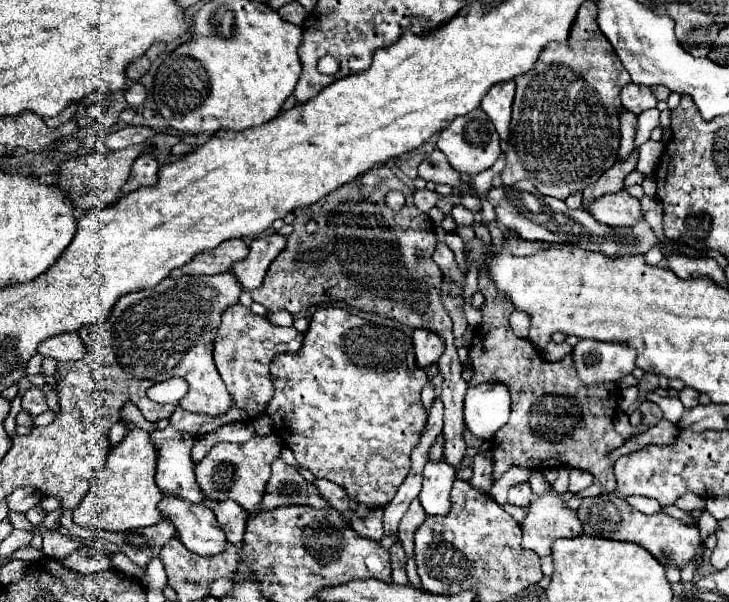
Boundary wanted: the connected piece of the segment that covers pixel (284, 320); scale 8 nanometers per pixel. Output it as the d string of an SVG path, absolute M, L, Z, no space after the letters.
M279 310L279 312L269 312L267 318L273 322L273 324L279 324L279 326L291 326L293 324L293 316L287 314L287 310Z

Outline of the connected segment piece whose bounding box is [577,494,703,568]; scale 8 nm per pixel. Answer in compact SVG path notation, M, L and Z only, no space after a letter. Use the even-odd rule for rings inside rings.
M601 494L595 498L583 498L581 506L577 510L577 516L583 524L583 532L589 536L599 538L611 538L611 540L627 540L635 542L639 546L645 546L659 562L665 562L665 566L679 566L683 568L689 560L701 562L703 546L699 538L699 528L683 524L665 512L647 516L637 512L627 500L615 496L615 494Z

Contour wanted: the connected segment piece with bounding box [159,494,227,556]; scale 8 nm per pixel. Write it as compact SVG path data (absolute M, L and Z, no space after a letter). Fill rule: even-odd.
M163 496L159 510L167 520L171 520L179 532L179 540L193 552L201 556L219 554L227 540L221 526L215 520L213 510L203 504L187 502L179 496Z

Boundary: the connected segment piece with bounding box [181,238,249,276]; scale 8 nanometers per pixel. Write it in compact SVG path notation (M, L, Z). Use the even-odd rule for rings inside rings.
M243 238L225 240L219 248L207 254L197 254L189 264L181 268L183 274L199 276L199 274L221 274L231 270L233 262L243 260L249 254L249 246Z

